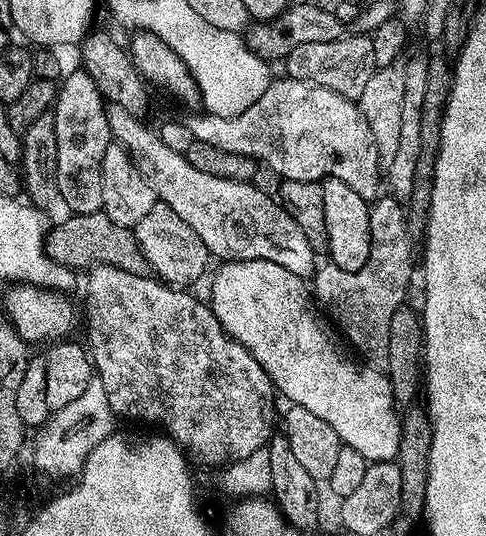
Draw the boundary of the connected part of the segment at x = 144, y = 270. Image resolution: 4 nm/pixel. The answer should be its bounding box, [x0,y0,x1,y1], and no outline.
[46,210,150,275]

